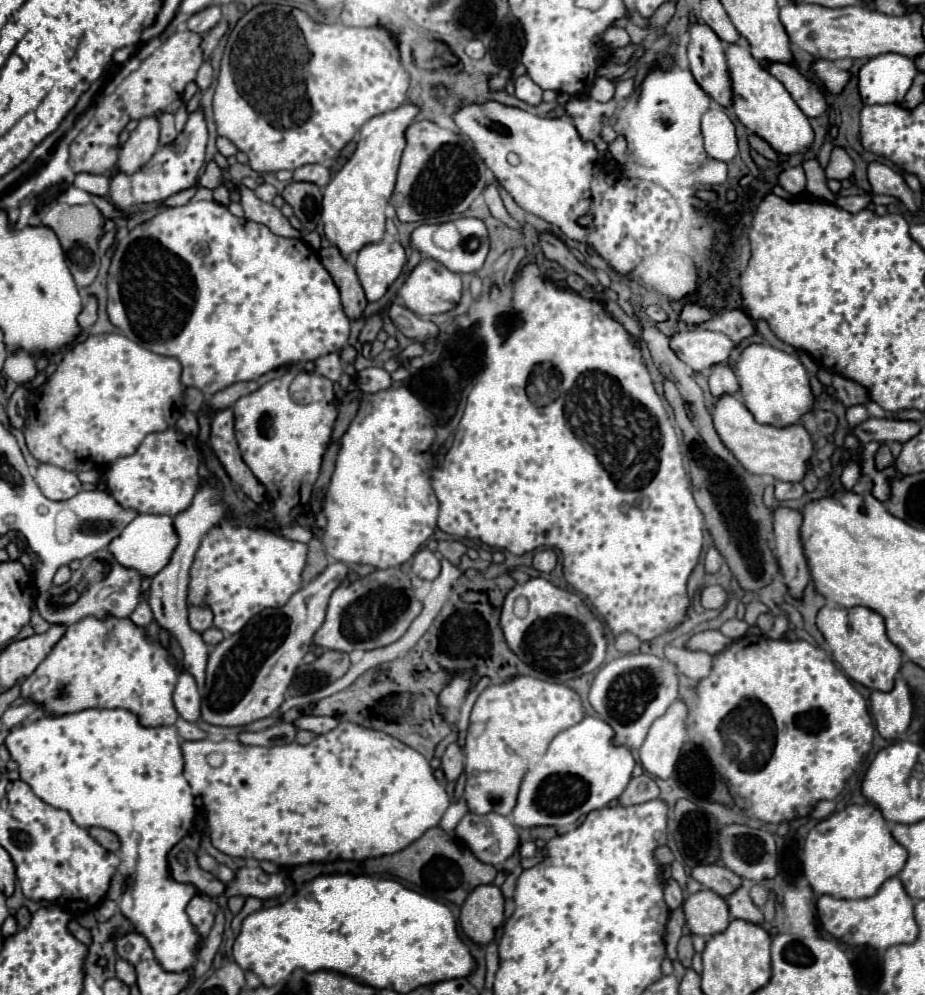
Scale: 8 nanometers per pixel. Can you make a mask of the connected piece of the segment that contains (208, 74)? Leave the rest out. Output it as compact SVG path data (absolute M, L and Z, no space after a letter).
M202 64L200 70L198 70L198 78L196 78L196 84L200 88L200 92L204 92L212 82L212 66L210 64Z

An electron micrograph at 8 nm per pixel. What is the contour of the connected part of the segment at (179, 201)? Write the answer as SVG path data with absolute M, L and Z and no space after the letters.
M188 188L188 190L182 190L182 192L178 192L178 194L174 194L174 196L170 196L170 198L166 198L164 202L162 202L162 206L164 208L172 208L172 206L184 206L192 196L194 196L194 192L196 192L196 188Z

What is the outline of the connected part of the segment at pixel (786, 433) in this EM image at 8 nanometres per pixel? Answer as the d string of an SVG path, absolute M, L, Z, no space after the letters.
M728 394L714 404L712 418L724 446L748 472L768 474L780 482L802 482L802 478L806 476L806 466L814 456L814 440L802 424L794 424L788 428L762 426L754 420L750 410L746 410L742 398Z

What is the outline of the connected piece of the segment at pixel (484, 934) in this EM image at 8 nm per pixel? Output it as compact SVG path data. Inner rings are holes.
M482 884L482 886L476 886L466 902L462 904L462 910L460 910L460 926L462 930L478 944L488 944L494 934L496 934L496 928L504 922L504 896L502 896L502 890L494 884Z

